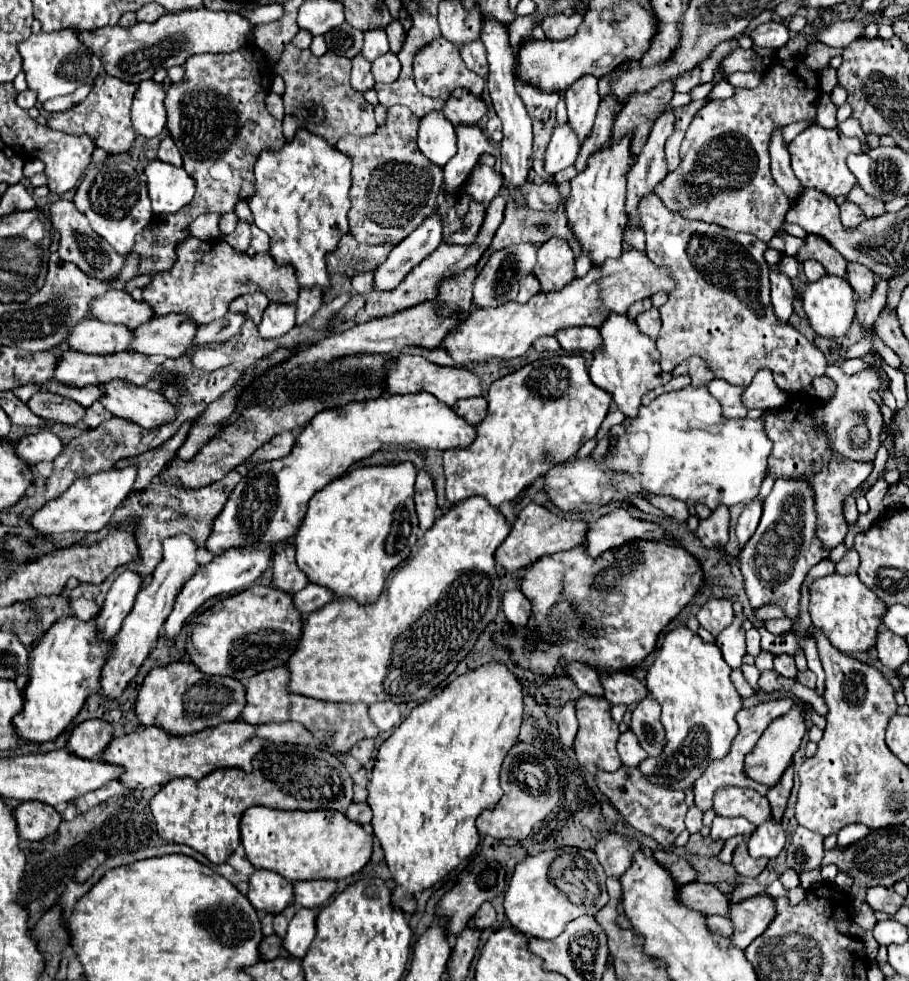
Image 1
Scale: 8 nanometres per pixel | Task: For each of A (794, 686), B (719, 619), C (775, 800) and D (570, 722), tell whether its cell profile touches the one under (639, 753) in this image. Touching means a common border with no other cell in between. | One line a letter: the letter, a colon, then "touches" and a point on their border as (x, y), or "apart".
A: apart
B: apart
C: apart
D: apart

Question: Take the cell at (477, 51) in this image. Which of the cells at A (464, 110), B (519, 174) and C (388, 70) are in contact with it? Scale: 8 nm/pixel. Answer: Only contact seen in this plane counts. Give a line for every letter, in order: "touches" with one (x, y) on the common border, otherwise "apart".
A: apart
B: touches (486, 56)
C: apart

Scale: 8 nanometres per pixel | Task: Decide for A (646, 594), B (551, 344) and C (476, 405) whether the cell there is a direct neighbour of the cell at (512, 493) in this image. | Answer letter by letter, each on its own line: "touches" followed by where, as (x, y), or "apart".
A: apart
B: touches (553, 353)
C: touches (486, 410)

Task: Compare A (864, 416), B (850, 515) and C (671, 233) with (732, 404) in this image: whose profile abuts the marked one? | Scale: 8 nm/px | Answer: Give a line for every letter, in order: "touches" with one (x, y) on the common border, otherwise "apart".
A: apart
B: apart
C: touches (729, 382)

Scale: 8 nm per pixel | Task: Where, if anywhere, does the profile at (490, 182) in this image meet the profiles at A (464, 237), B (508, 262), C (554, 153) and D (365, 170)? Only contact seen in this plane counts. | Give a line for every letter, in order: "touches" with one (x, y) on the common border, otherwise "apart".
A: touches (479, 202)
B: apart
C: apart
D: touches (467, 193)

